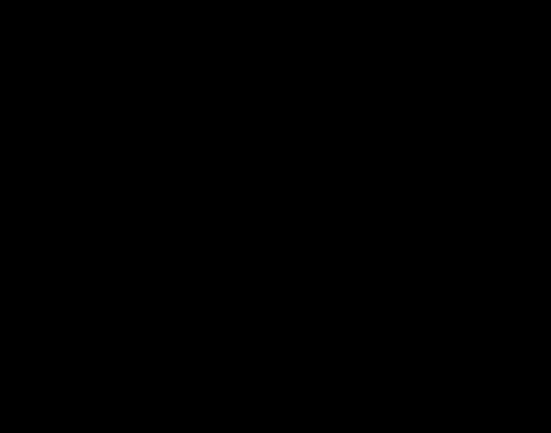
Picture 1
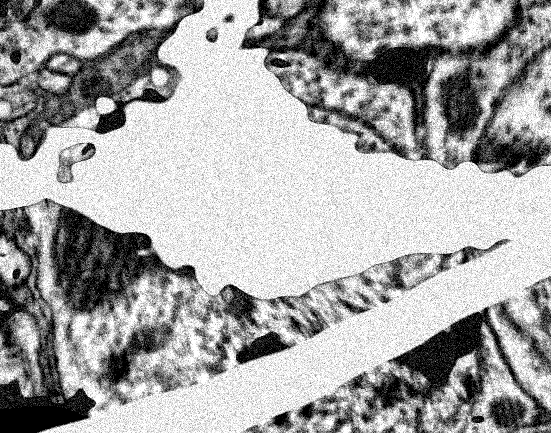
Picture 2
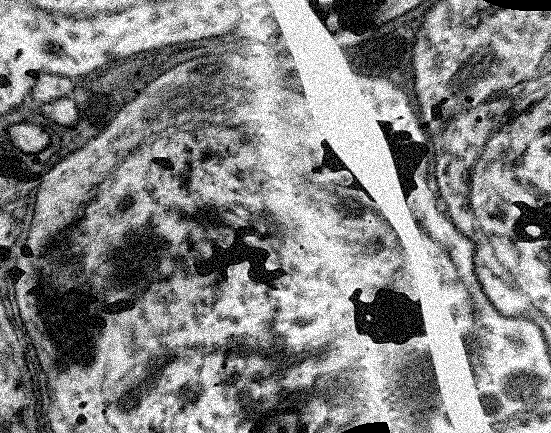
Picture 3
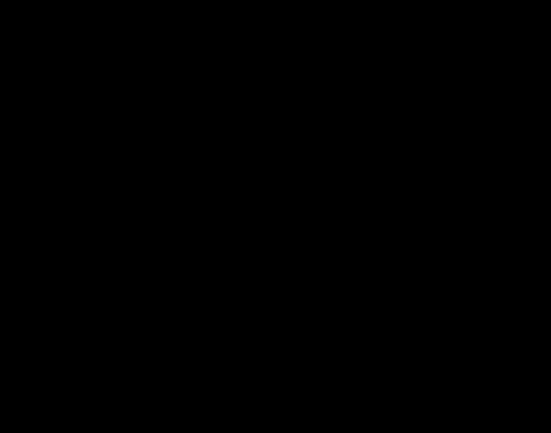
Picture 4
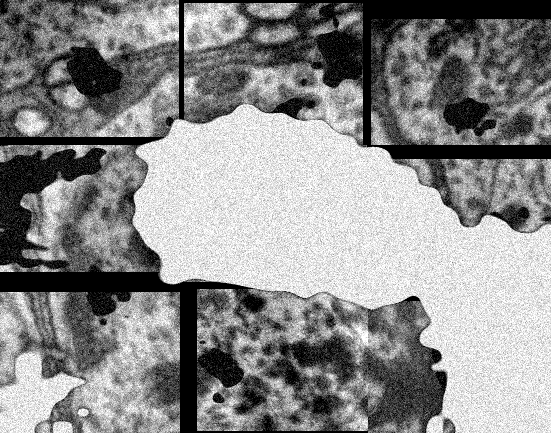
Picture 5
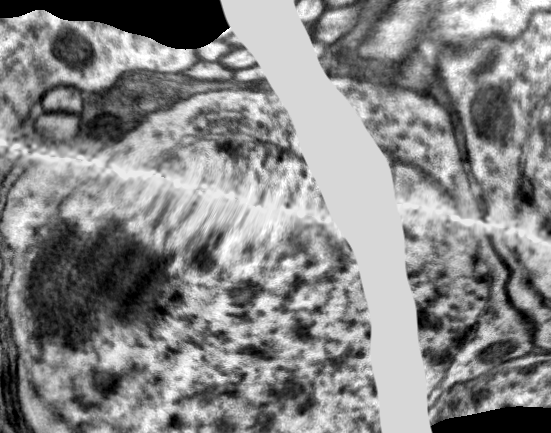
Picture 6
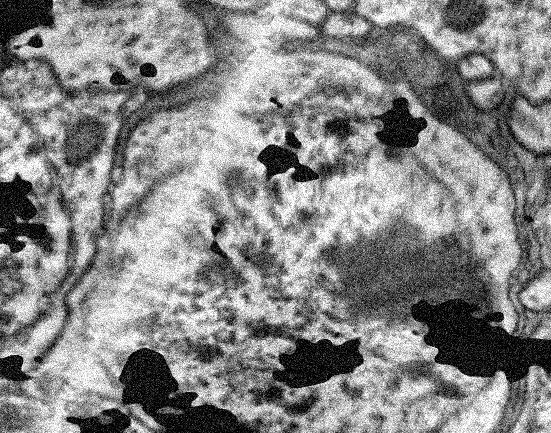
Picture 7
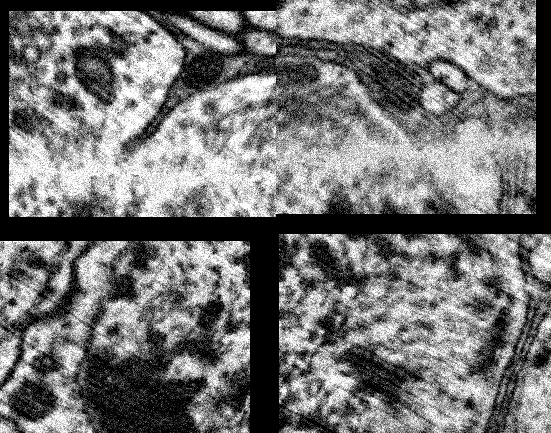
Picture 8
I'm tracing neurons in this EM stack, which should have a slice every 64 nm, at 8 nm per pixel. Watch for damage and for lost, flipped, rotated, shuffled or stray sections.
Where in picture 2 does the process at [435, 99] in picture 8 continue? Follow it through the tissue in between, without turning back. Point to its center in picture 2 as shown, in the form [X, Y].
[57, 83]

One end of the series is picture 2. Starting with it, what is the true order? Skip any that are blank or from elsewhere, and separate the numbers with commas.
2, 7, 6, 3, 5, 8

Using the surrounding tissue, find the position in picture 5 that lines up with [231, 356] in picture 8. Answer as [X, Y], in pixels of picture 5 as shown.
[338, 319]

